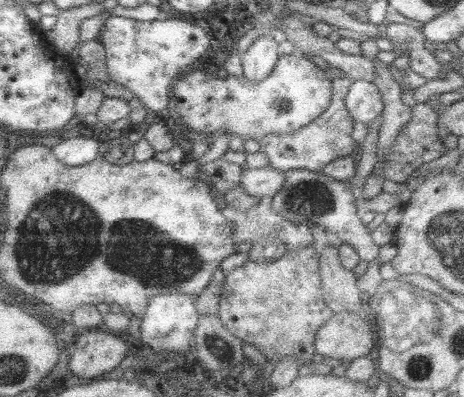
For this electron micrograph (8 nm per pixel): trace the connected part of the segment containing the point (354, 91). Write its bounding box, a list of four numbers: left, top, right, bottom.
[344,81,382,124]

